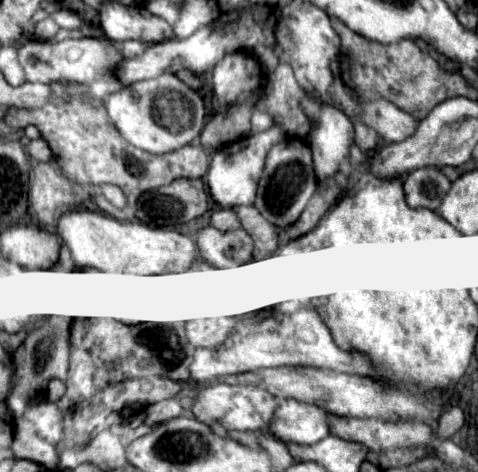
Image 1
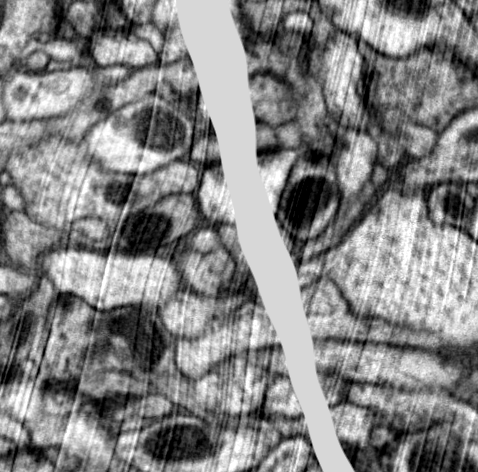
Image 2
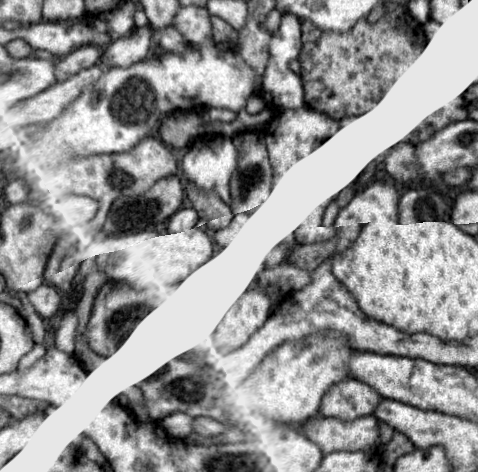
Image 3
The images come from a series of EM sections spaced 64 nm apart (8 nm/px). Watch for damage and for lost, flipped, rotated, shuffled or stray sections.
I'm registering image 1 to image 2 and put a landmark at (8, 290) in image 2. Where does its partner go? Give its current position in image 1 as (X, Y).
(27, 261)

